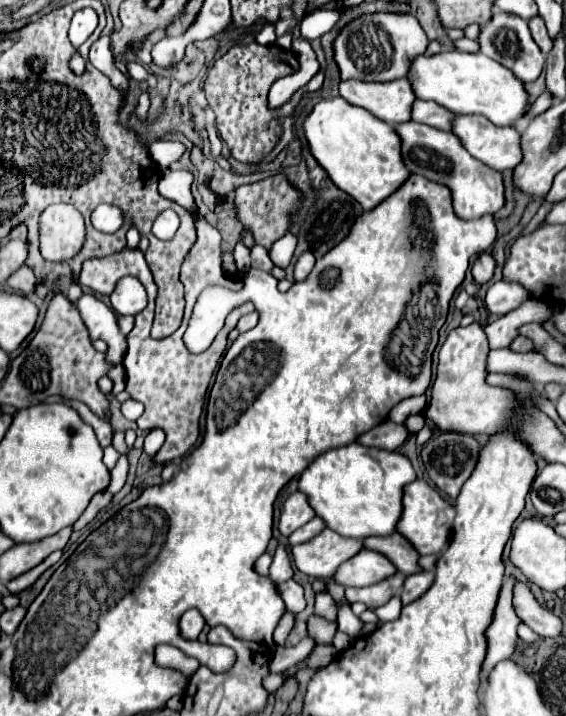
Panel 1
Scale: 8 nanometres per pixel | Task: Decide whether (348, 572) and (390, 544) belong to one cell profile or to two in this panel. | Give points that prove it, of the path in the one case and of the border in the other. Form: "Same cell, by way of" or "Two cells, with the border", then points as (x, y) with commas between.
Two cells, with the border (364, 548), (378, 551), (387, 559), (390, 559), (391, 563), (395, 564), (396, 572)

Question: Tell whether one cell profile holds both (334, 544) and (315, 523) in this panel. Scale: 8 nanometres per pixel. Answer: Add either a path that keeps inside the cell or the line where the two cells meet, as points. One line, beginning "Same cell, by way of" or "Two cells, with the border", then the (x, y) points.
Two cells, with the border (290, 546), (298, 545), (299, 543), (306, 543), (308, 540), (311, 540), (313, 539), (313, 537), (319, 535), (319, 533), (326, 528)

